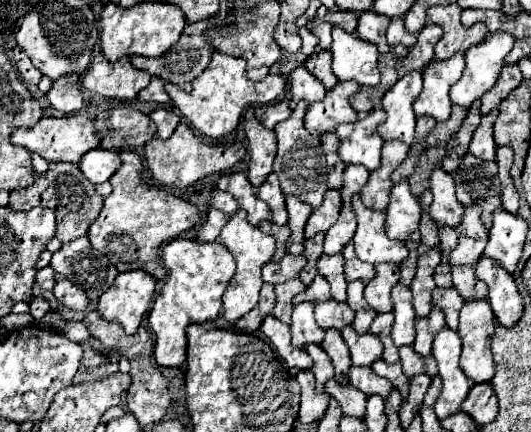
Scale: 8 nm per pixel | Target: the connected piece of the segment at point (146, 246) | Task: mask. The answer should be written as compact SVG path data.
M120 151L120 159L122 165L110 177L112 193L104 199L100 215L90 225L88 239L92 247L104 253L118 271L142 269L152 277L162 279L166 271L158 249L172 241L172 237L176 239L182 231L196 225L200 221L200 213L192 203L148 185L142 177L144 165L134 151Z

